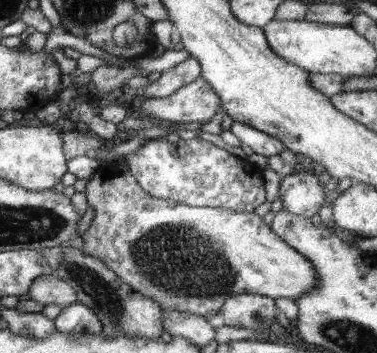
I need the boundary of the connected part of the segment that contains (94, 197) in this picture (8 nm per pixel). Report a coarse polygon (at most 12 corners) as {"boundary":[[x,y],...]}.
{"boundary":[[88,178],[78,240],[162,311],[303,298],[313,262],[257,213]]}

